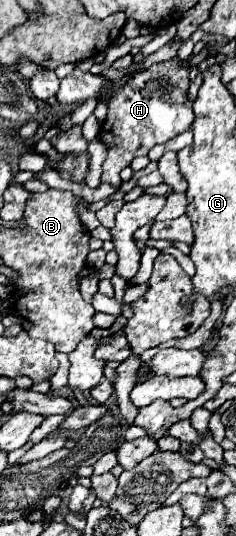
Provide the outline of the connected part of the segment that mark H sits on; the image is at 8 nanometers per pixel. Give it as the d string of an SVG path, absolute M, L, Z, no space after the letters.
M176 57L172 61L152 65L150 69L136 73L134 79L130 79L124 87L116 91L116 95L108 105L108 117L102 123L100 131L100 139L108 147L102 183L118 187L122 183L120 171L128 167L134 157L148 155L148 151L154 145L166 143L172 137L180 135L182 131L190 129L194 113L192 113L192 101L186 99L186 91L190 87L188 73L190 67Z

